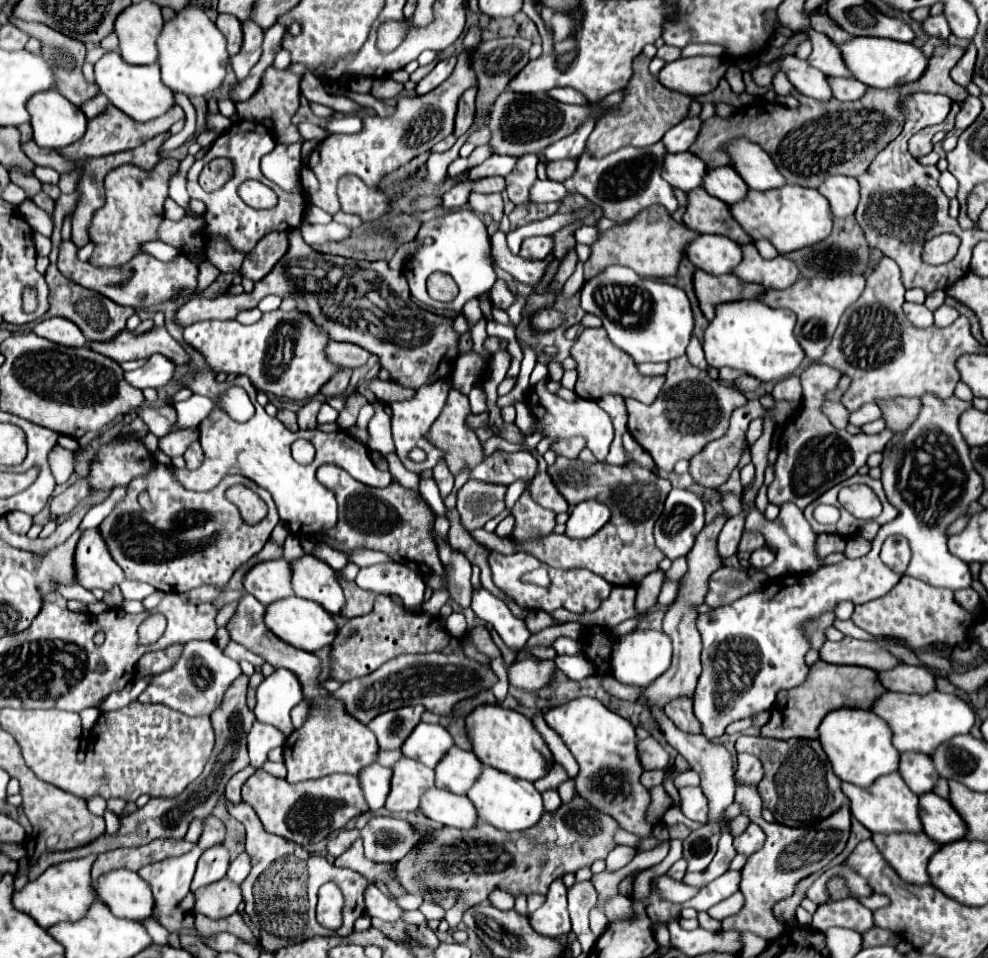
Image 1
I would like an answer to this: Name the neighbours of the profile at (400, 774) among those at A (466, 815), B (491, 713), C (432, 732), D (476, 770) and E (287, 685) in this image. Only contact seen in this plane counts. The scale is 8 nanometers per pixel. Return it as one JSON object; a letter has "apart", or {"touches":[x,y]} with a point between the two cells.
{"A":{"touches":[423,794]},"B":"apart","C":{"touches":[419,762]},"D":{"touches":[435,777]},"E":"apart"}

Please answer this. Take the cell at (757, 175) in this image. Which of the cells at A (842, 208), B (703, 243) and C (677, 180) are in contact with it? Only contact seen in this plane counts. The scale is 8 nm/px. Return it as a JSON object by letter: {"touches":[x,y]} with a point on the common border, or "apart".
{"A":"apart","B":"apart","C":"apart"}

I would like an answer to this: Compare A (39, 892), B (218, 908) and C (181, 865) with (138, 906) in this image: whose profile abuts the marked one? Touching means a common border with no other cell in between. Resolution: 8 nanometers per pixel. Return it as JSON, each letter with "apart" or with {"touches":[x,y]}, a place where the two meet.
{"A":{"touches":[95,891]},"B":"apart","C":{"touches":[152,892]}}

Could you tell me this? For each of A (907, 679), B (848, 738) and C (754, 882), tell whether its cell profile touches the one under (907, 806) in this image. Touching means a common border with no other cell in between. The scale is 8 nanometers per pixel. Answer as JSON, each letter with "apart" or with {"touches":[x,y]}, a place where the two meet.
{"A":"apart","B":{"touches":[870,784]},"C":{"touches":[850,810]}}

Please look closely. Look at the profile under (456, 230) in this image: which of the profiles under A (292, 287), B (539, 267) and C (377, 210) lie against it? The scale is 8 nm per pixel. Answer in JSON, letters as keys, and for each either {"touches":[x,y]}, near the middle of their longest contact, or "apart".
{"A":{"touches":[412,295]},"B":{"touches":[490,252]},"C":"apart"}

